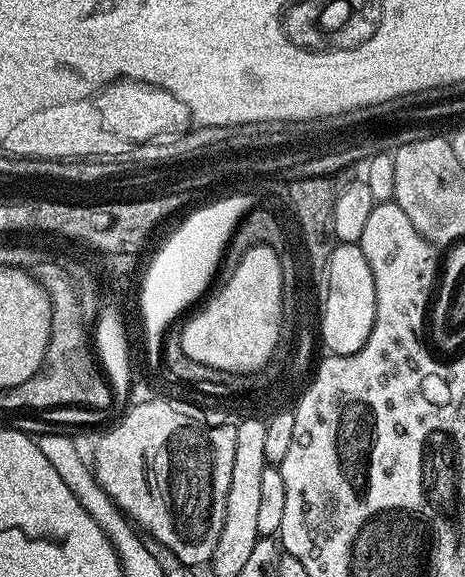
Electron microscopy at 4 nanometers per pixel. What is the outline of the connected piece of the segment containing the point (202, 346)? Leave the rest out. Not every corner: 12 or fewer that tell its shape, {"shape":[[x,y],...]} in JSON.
{"shape":[[273,254],[183,327],[184,355],[257,374],[278,343]]}

